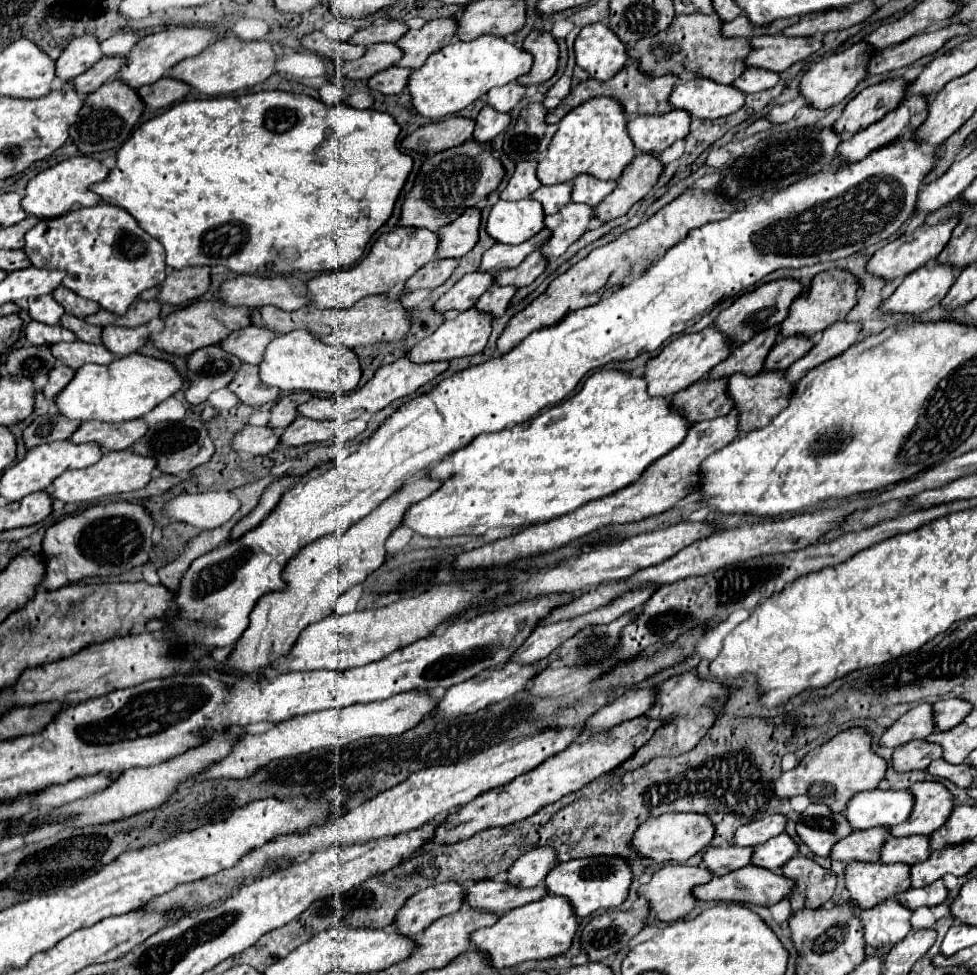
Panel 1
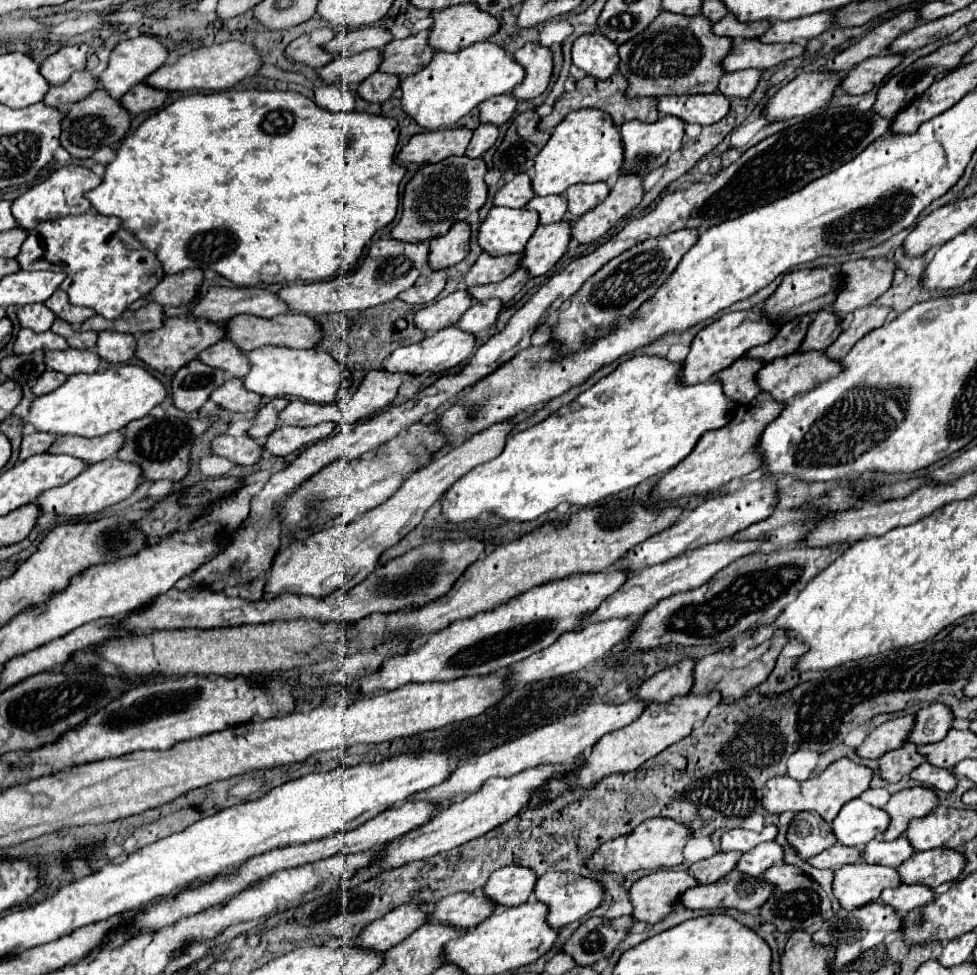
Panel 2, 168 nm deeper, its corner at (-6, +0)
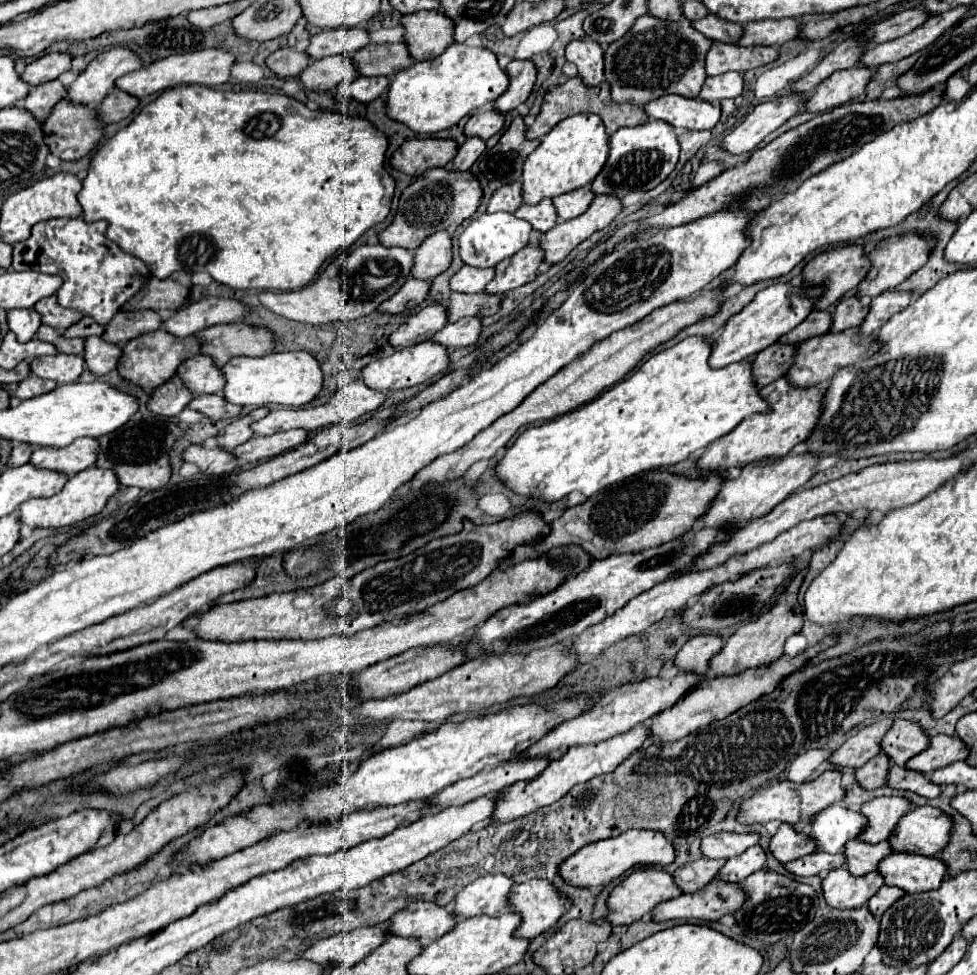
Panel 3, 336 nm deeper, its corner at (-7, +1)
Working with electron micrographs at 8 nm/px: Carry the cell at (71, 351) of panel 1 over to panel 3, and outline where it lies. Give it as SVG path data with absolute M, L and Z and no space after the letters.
M56 354L56 356L40 356L32 360L32 374L40 378L50 378L60 384L76 382L84 372L84 358L76 354Z

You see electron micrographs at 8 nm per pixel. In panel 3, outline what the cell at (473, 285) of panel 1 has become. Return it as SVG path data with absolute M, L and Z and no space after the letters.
M430 304L424 306L420 312L408 318L406 324L402 324L392 336L390 344L394 344L398 350L418 344L422 340L434 338L438 330L442 330L448 324L448 310L446 304Z

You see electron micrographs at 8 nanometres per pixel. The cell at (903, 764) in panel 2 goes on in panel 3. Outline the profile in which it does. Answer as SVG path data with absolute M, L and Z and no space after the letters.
M880 752L878 756L874 756L870 762L866 762L862 768L856 770L856 780L866 788L866 790L876 790L882 784L886 784L888 778L888 770L892 766L892 760L888 756L884 756L884 752Z

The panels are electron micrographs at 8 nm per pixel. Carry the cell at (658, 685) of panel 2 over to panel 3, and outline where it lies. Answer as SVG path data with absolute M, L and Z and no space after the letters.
M696 636L688 640L676 654L674 668L678 668L678 672L696 672L700 676L706 676L708 660L720 652L722 644L722 638L716 636Z

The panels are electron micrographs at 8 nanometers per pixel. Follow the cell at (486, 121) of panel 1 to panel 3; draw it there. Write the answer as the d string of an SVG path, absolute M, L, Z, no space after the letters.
M478 136L466 138L466 142L460 146L454 162L450 164L452 170L470 170L470 166L478 160L478 156L486 150L486 142Z

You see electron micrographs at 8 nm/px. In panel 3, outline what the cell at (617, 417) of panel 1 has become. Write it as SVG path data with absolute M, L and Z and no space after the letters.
M698 336L684 338L676 346L650 356L630 378L616 382L598 398L582 404L568 414L562 414L556 420L526 428L516 438L516 442L508 446L496 460L496 478L506 490L540 502L558 502L574 490L590 498L596 492L610 488L612 484L638 476L640 472L668 468L686 458L692 458L712 440L736 428L742 418L768 410L766 402L760 398L758 388L752 382L750 362L736 362L712 370L708 366L708 356L710 344L706 344L704 338Z

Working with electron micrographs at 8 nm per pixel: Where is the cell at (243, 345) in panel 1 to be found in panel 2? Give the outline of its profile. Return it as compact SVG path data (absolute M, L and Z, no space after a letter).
M219 341L197 355L197 359L213 369L225 371L231 379L243 379L249 371L247 353L241 353L231 341Z

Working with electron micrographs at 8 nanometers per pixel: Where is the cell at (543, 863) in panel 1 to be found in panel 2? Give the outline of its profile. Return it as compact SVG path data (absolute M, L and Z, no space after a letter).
M503 867L491 873L489 881L483 887L483 895L489 897L495 905L517 907L525 903L527 897L533 893L535 881L537 875L527 867Z

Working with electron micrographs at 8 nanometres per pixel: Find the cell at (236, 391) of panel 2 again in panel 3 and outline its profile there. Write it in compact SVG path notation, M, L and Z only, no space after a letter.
M202 394L202 396L196 396L190 402L190 408L198 410L198 412L202 412L208 418L214 418L214 420L236 418L242 412L242 406L224 400L224 396L220 396L220 394Z

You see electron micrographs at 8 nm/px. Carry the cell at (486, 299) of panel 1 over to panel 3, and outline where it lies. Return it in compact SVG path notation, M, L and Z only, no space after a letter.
M468 316L460 318L458 322L452 322L444 326L434 340L440 344L446 344L448 348L460 348L460 346L474 346L482 334L482 318Z

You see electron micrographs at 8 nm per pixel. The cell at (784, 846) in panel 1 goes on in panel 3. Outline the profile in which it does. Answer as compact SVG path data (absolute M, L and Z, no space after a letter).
M752 846L736 858L730 858L720 870L720 878L726 882L744 882L752 872L758 872L766 866L766 852L762 846Z

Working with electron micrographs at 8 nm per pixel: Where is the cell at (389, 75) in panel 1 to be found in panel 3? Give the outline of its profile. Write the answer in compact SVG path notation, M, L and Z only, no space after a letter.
M360 76L356 78L352 84L346 86L346 94L358 102L372 102L376 98L380 98L386 90L388 90L388 84L390 80L388 78L366 78L366 76Z

